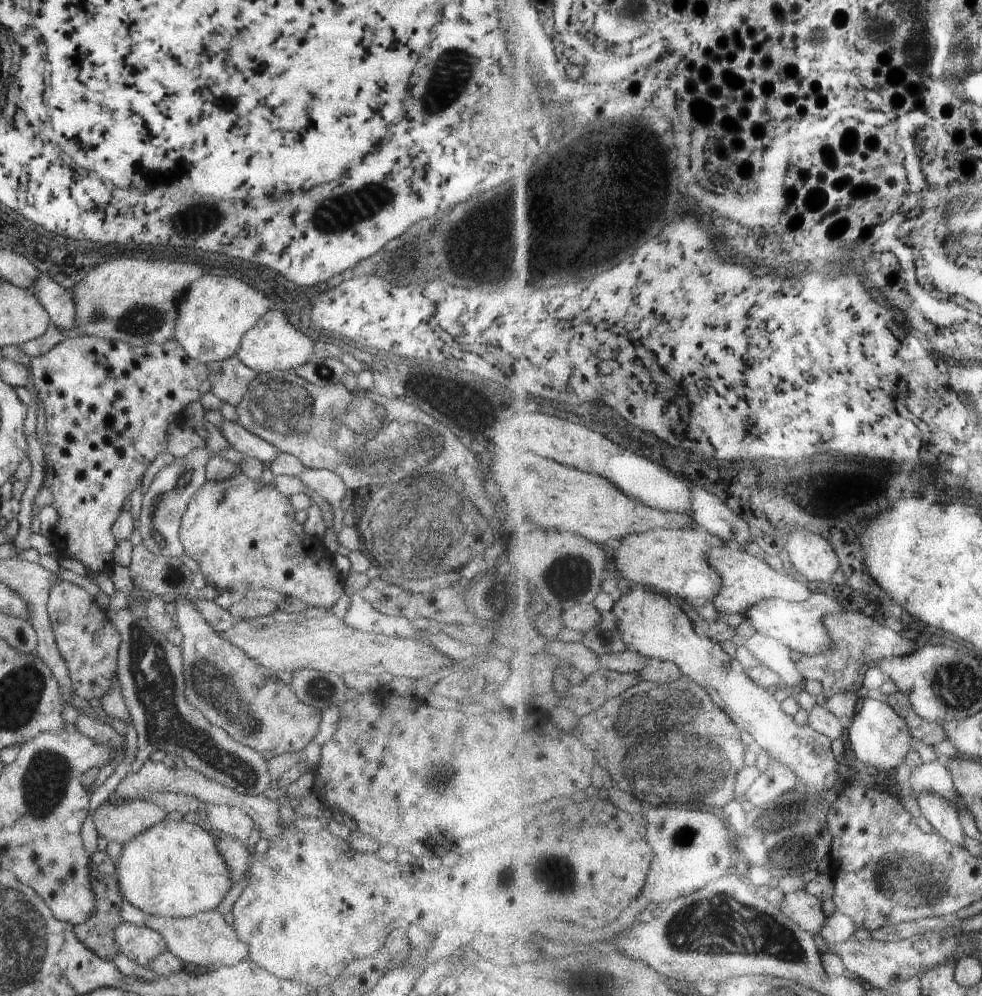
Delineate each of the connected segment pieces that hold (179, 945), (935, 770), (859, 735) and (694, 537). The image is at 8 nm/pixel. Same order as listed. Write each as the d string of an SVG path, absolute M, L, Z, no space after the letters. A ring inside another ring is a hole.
M216 910L186 919L146 916L145 927L158 932L165 941L167 951L176 956L182 963L211 968L232 967L248 960L248 948L236 937L231 926Z
M940 760L932 764L924 764L912 774L912 784L918 796L932 792L948 798L954 805L958 804L958 798L962 797L957 789L953 772L950 772L949 765L944 766Z
M868 699L862 709L847 726L847 740L851 743L857 758L870 768L892 775L900 764L904 764L906 756L914 746L914 739L906 720L894 710L893 706L881 699Z
M654 530L634 534L616 547L617 575L703 607L706 603L712 604L725 587L722 574L714 568L712 561L706 560L706 550L716 544L722 545L724 542L706 530Z

